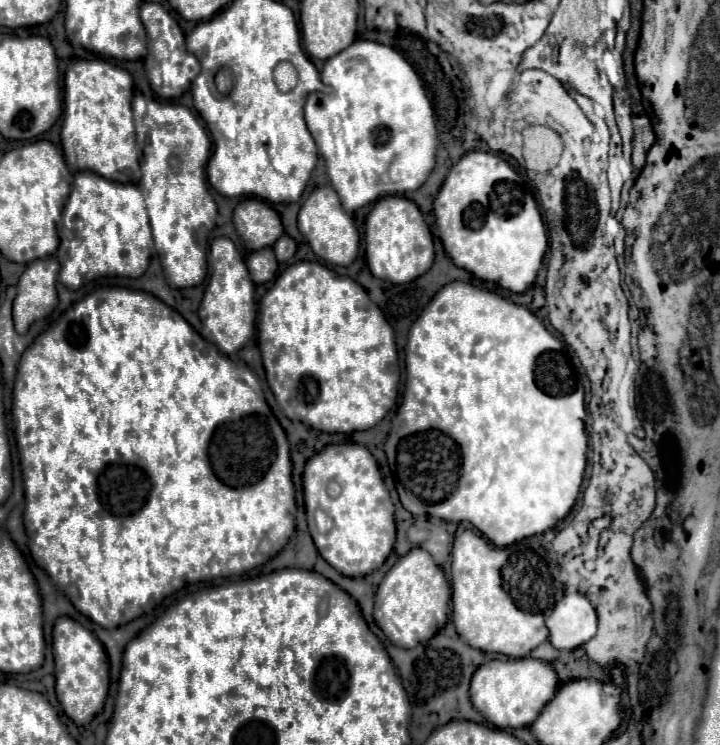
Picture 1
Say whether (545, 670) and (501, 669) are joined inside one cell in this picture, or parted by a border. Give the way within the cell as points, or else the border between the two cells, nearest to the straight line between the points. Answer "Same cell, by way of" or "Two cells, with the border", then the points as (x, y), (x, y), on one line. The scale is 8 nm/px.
Same cell, by way of (523, 667)

